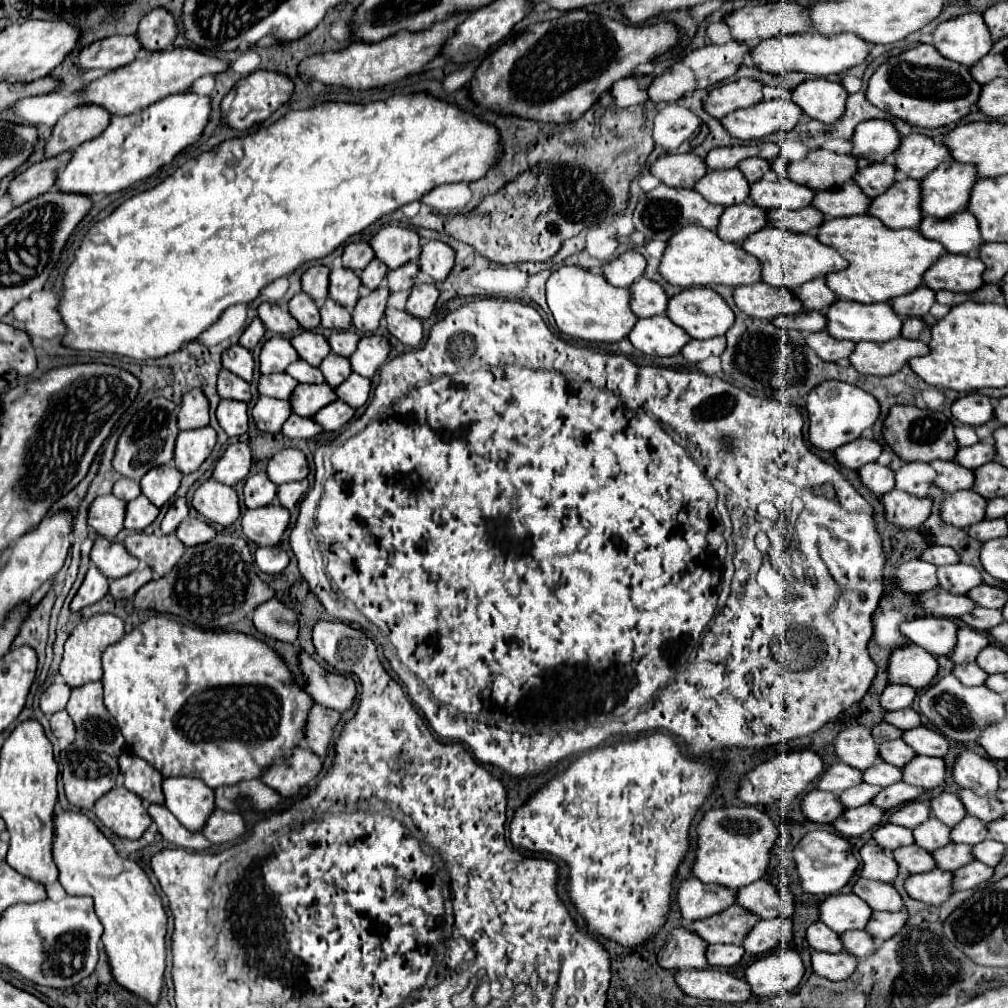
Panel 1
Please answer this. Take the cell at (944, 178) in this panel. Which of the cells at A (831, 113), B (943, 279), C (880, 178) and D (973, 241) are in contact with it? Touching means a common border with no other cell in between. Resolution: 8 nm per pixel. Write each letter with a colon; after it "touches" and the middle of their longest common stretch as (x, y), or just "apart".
A: apart
B: apart
C: apart
D: touches (943, 218)

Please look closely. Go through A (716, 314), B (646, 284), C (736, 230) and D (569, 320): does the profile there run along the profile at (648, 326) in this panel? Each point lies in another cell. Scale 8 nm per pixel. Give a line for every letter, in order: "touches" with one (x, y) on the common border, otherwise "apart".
A: touches (678, 326)
B: touches (653, 316)
C: apart
D: touches (632, 329)

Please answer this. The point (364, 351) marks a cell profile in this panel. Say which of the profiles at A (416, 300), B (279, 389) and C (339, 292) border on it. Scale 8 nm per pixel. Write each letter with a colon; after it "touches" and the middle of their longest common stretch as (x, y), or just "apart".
A: apart
B: apart
C: apart

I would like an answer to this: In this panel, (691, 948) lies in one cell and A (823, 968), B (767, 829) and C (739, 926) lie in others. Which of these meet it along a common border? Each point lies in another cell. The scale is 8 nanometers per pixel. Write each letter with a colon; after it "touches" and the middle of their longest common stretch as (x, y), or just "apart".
A: apart
B: apart
C: touches (697, 934)

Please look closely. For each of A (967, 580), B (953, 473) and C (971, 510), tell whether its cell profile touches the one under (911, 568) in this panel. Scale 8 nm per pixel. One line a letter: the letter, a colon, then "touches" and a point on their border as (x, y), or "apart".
A: touches (937, 578)
B: apart
C: apart

